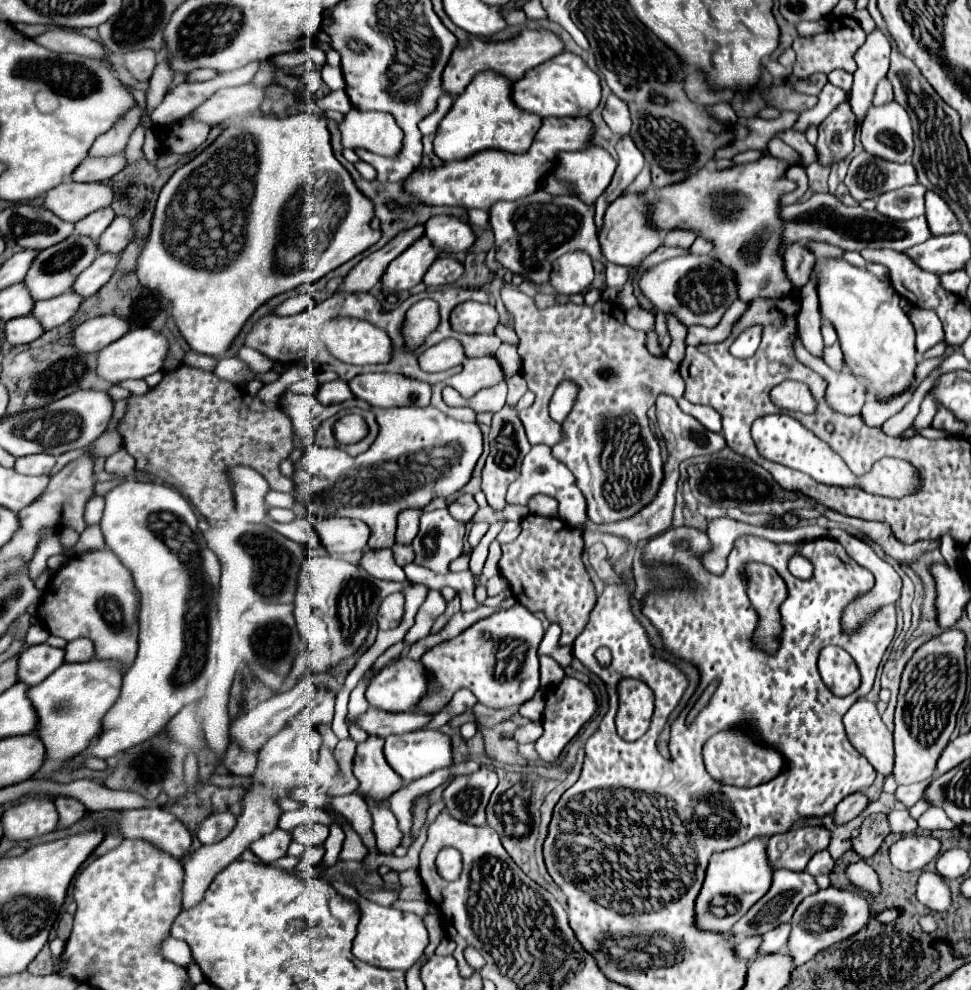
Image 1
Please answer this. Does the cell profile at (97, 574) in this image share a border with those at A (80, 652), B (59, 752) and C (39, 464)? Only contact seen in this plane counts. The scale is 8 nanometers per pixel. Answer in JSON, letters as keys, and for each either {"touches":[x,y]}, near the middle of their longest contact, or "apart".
{"A":{"touches":[87,638]},"B":{"touches":[104,659]},"C":"apart"}

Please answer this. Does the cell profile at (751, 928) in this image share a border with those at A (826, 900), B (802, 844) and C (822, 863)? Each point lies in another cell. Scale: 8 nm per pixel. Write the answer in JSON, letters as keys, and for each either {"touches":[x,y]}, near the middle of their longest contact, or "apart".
{"A":{"touches":[802,901]},"B":{"touches":[789,869]},"C":{"touches":[810,872]}}

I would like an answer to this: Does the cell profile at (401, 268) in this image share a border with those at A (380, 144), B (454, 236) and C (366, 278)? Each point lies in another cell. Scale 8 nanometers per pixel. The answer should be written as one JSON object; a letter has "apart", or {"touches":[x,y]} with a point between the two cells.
{"A":"apart","B":{"touches":[432,244]},"C":{"touches":[397,257]}}

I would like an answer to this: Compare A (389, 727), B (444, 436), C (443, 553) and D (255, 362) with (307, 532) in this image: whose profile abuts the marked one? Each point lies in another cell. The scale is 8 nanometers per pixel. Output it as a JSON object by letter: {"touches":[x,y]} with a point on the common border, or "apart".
{"A":"apart","B":{"touches":[304,517]},"C":"apart","D":"apart"}

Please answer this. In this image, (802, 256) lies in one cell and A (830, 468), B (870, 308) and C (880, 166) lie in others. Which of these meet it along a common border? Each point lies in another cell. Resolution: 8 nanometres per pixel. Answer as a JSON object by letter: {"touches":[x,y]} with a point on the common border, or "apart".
{"A":"apart","B":{"touches":[812,269]},"C":"apart"}

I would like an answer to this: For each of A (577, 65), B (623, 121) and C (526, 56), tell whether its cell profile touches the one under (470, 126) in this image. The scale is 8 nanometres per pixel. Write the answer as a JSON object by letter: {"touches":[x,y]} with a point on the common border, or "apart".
{"A":{"touches":[521,107]},"B":"apart","C":{"touches":[483,71]}}

